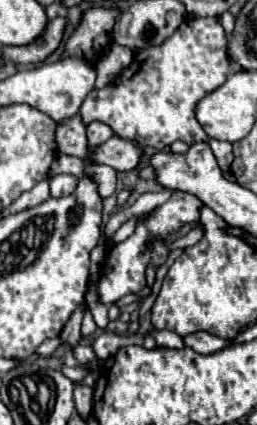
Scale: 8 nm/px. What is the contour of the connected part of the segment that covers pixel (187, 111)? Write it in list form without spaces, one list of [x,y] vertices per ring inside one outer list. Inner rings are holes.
[[[186,18],[186,22],[180,24],[180,28],[170,36],[162,46],[152,48],[152,62],[142,62],[136,72],[122,72],[116,80],[108,82],[100,90],[92,90],[84,104],[80,106],[80,118],[84,124],[90,122],[102,122],[108,124],[116,136],[132,140],[140,146],[152,146],[156,150],[166,150],[172,142],[182,140],[188,146],[196,142],[208,142],[210,136],[204,132],[200,122],[196,120],[196,104],[214,92],[218,86],[224,84],[228,72],[232,70],[230,60],[226,60],[226,32],[218,18],[206,18],[206,20],[194,20]]]

